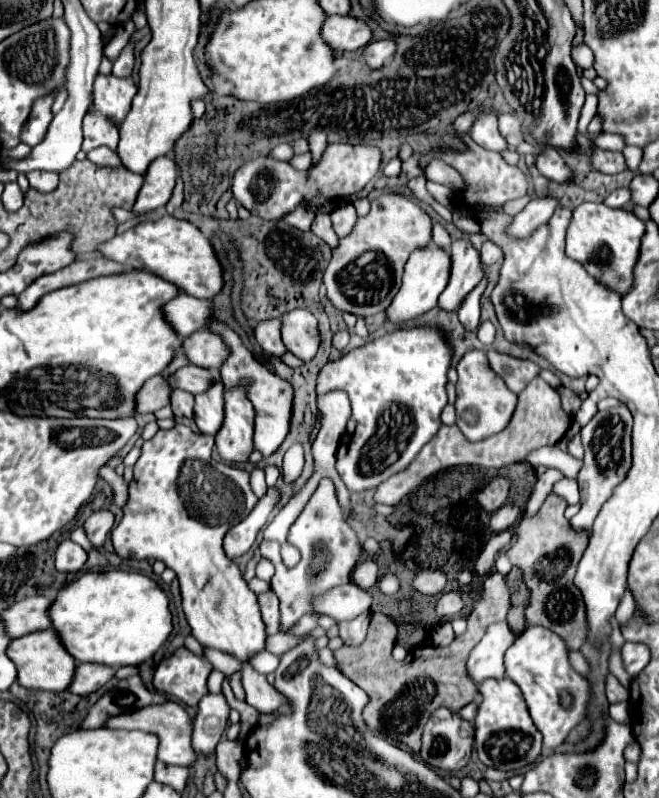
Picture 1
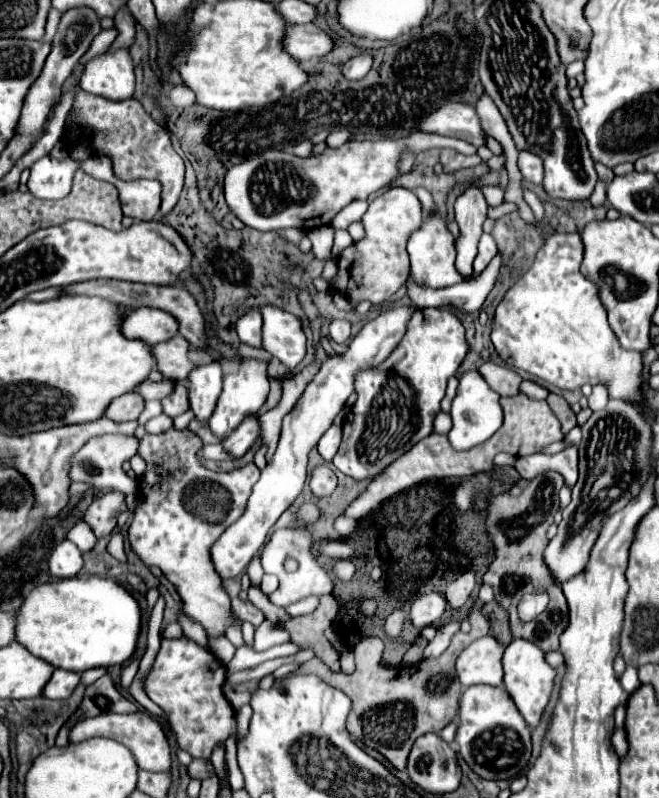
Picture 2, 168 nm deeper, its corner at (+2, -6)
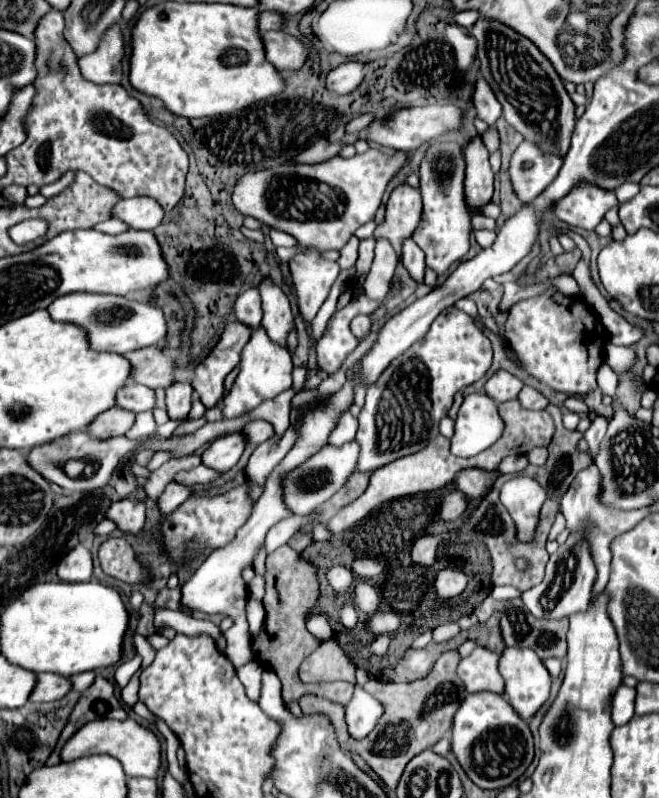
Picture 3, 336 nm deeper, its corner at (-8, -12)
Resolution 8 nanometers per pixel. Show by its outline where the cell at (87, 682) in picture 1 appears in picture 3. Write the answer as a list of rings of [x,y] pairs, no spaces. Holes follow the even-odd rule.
[[[37,675],[35,691],[31,691],[31,701],[35,703],[49,703],[63,699],[71,691],[69,679],[63,679],[61,675]]]

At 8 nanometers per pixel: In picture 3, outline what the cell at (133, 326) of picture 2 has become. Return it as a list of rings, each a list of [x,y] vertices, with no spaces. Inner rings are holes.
[[[69,293],[57,297],[49,307],[49,315],[53,321],[59,323],[75,323],[87,331],[87,341],[91,343],[93,351],[107,351],[107,353],[129,353],[135,349],[143,349],[149,345],[157,345],[165,339],[167,325],[161,307],[145,303],[145,301],[131,301],[119,295],[95,295],[95,293]]]

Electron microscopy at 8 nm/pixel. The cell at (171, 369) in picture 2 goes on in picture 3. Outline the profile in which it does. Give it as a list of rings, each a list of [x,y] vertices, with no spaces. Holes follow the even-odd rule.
[[[159,345],[129,351],[123,355],[131,363],[131,379],[151,389],[169,387],[173,383],[173,359],[165,357]]]

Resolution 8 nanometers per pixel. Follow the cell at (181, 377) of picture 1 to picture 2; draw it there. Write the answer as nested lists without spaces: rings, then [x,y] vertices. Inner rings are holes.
[[[165,379],[165,381],[161,381],[161,383],[153,383],[153,381],[143,381],[141,385],[139,385],[139,393],[143,395],[143,399],[145,401],[151,401],[151,399],[163,399],[163,397],[167,397],[169,393],[173,393],[173,385],[175,385],[175,381],[169,381],[169,379]]]

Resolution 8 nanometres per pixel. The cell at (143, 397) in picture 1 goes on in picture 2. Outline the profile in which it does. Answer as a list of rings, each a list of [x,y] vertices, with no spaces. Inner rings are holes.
[[[131,391],[111,401],[111,405],[105,411],[105,417],[109,417],[111,421],[135,421],[143,409],[145,399],[137,391]]]

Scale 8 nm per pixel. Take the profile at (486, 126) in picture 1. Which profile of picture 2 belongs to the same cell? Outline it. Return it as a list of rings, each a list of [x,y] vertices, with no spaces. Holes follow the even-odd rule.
[[[467,103],[443,105],[441,109],[423,117],[419,121],[419,129],[457,137],[457,139],[469,141],[475,147],[487,145],[487,135],[481,129],[481,121],[477,121],[475,107]]]

